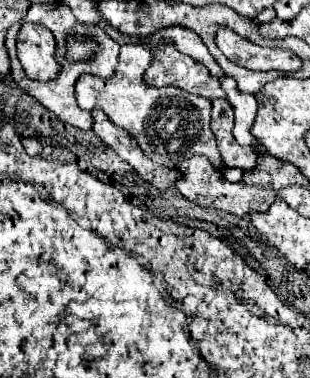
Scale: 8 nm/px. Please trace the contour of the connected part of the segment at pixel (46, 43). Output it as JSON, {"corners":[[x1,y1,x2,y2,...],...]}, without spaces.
{"corners":[[24,23,16,47,18,59,30,79,47,82,59,76,60,65,55,57,57,43,50,29,36,23]]}

